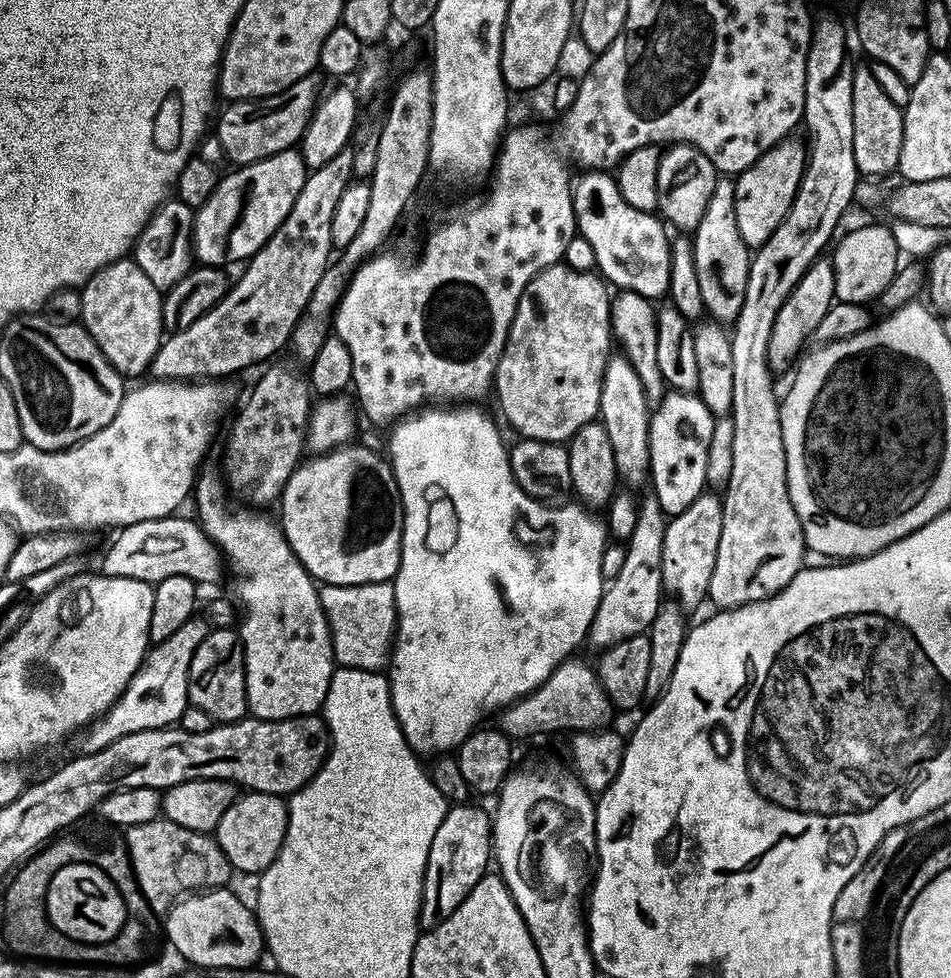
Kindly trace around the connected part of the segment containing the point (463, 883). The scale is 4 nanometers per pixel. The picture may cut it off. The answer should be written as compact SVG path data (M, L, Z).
M472 802L452 804L449 807L446 818L442 818L442 826L438 826L438 831L434 833L434 842L430 842L430 858L420 903L421 929L432 929L445 922L489 871L494 856L492 822L493 817L489 813L487 816L482 809L475 808Z

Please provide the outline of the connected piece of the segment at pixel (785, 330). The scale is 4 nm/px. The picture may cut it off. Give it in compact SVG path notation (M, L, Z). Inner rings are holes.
M821 258L809 266L806 274L794 286L794 290L782 302L782 310L778 310L778 318L774 318L774 330L770 330L770 344L768 346L768 367L772 370L784 368L801 355L800 347L814 334L818 322L826 310L830 310L836 300L834 294L834 270L831 259Z

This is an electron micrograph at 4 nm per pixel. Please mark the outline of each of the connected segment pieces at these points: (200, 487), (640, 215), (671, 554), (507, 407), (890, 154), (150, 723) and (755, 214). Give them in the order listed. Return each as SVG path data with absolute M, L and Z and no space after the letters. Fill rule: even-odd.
M201 471L194 485L195 519L203 532L219 548L223 563L236 575L235 599L244 603L238 620L238 635L244 647L244 673L249 713L257 720L289 720L295 716L319 713L334 671L331 628L320 601L320 588L312 575L300 565L286 542L279 523L252 506L227 508L229 493L221 473Z
M584 170L579 174L581 176L577 180L575 177L572 184L574 218L577 233L582 238L586 238L586 242L590 242L591 248L594 249L595 271L613 289L633 292L636 295L644 296L648 301L656 302L660 295L663 297L667 293L671 268L670 238L669 235L664 234L665 225L662 223L661 217L650 212L634 210L628 205L616 191L616 181L607 171Z
M701 493L695 500L682 512L673 516L668 521L666 534L663 536L662 544L662 570L664 590L671 593L675 601L683 609L696 607L701 601L704 602L709 588L710 575L714 570L714 561L718 552L718 541L722 532L722 508L723 501L716 493Z
M563 262L550 265L526 285L494 381L494 397L500 403L500 412L517 437L549 440L552 444L567 442L579 428L599 417L602 378L610 355L609 305L609 285L595 271L578 272Z
M871 67L852 68L854 78L854 162L857 173L864 178L895 173L902 154L902 126L904 113L890 102L890 97L878 86Z
M193 618L182 622L182 626L178 626L178 630L174 630L174 634L170 634L170 638L166 638L161 644L152 644L144 661L140 663L139 670L132 675L126 690L116 699L116 703L111 704L104 715L97 716L79 733L79 751L97 752L126 734L179 725L182 714L190 706L188 703L190 658L194 658L194 650L202 646L209 631L207 619Z
M796 138L780 140L773 148L760 153L760 157L745 172L735 177L736 193L734 194L734 218L737 219L738 234L749 249L761 248L774 234L774 230L786 218L790 202L800 185L804 173L806 148Z

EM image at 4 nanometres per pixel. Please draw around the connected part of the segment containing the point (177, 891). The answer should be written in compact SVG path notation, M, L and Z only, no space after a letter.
M157 818L123 829L123 836L129 850L133 874L138 878L138 886L153 913L167 913L185 894L199 894L227 885L228 875L233 875L234 869L226 854L222 854L209 833L186 830L186 826Z

